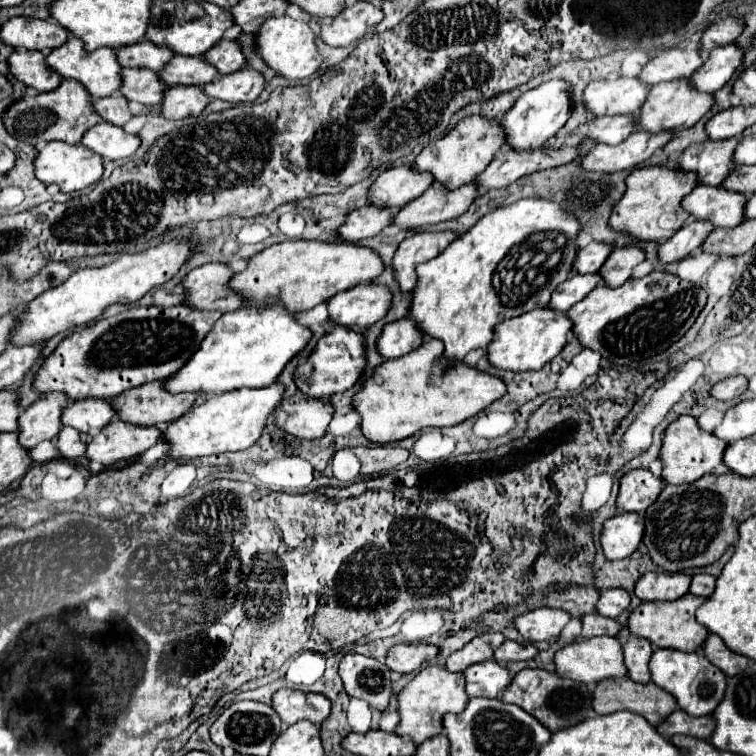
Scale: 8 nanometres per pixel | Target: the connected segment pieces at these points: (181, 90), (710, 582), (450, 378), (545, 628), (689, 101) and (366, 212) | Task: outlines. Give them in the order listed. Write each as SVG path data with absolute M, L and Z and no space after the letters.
M167 87L161 101L161 115L165 119L185 119L199 115L209 99L199 87Z
M699 573L699 575L693 575L689 593L691 595L699 595L699 597L709 597L709 593L713 593L713 585L715 585L715 577L713 575Z
M427 339L413 353L397 357L397 359L389 359L383 365L379 365L375 369L373 377L369 381L365 381L363 389L355 395L353 405L361 413L363 435L369 441L393 443L393 441L411 437L425 427L451 427L451 425L463 423L465 419L471 419L473 415L483 411L487 405L491 405L499 397L503 397L505 393L507 393L507 387L499 377L483 373L477 367L465 365L461 359L443 357L443 343L437 339Z
M539 607L527 611L525 615L517 615L513 619L513 627L527 641L545 641L549 637L557 637L569 619L569 613L565 613L563 609Z
M677 79L677 81L667 81L667 83L659 83L653 85L649 91L649 97L645 101L645 105L641 107L639 113L639 127L645 131L677 131L677 129L689 129L693 127L711 107L715 105L713 93L703 93L699 91L689 79Z
M365 205L347 215L345 225L339 227L339 235L343 241L357 243L365 237L379 235L385 227L393 223L393 217L395 217L395 211L391 207Z

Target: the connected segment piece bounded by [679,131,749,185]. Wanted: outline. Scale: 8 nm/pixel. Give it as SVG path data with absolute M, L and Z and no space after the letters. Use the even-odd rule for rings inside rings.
M745 131L741 137L731 137L725 141L689 145L679 161L681 169L699 171L699 183L703 185L721 185L739 167L733 161L733 153L745 135L749 135L749 131Z

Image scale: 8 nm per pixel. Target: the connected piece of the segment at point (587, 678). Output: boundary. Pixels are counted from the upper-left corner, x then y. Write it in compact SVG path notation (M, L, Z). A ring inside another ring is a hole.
M591 637L591 639L575 639L573 643L561 647L555 657L555 673L559 677L581 681L581 683L597 683L605 677L623 677L625 663L623 663L623 647L615 637Z

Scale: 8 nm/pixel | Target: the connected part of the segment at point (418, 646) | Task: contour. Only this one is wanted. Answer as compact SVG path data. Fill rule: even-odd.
M399 643L393 645L387 651L387 667L391 671L397 673L411 673L411 671L419 671L419 667L433 659L439 653L439 649L435 645L423 645L423 643Z

